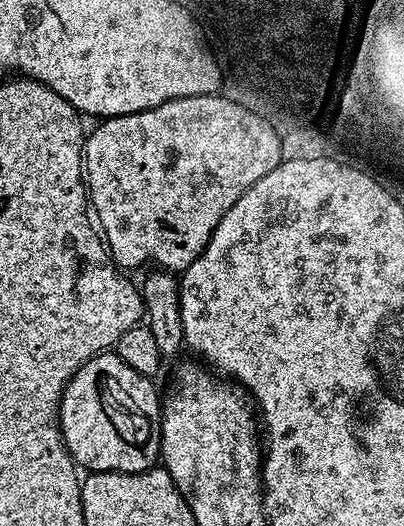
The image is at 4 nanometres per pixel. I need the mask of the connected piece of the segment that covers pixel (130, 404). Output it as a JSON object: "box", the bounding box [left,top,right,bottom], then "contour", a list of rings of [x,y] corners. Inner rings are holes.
{"box":[60,351,162,473],"contour":[[[105,351],[96,357],[91,357],[81,369],[68,380],[68,386],[64,389],[64,394],[60,400],[60,434],[64,440],[64,446],[68,449],[68,454],[76,462],[81,470],[88,473],[141,473],[153,468],[160,457],[160,411],[162,408],[162,397],[154,386],[153,378],[143,377],[134,367],[126,367],[122,359],[115,351]]]}

